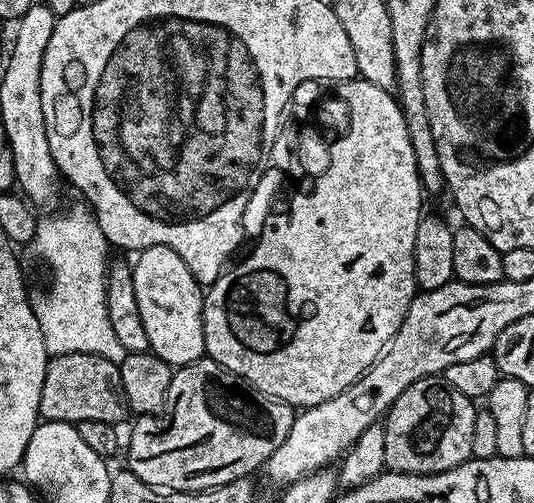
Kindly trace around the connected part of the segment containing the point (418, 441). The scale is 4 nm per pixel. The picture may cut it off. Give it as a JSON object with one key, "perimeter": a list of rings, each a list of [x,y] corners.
{"perimeter":[[[446,378],[418,379],[397,397],[381,426],[385,433],[383,466],[407,475],[432,475],[453,469],[472,458],[473,421],[476,404],[465,393],[457,393]]]}

